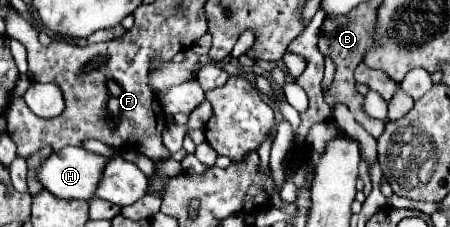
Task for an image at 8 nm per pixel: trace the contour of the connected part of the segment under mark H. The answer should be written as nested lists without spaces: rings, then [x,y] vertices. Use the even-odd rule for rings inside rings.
[[[65,146],[59,152],[53,152],[39,168],[37,178],[41,180],[43,188],[53,192],[59,198],[77,198],[77,200],[91,200],[95,196],[95,188],[99,186],[99,180],[103,176],[103,168],[113,158],[119,158],[121,152],[113,150],[111,156],[103,156],[99,152],[89,152],[79,146]]]

